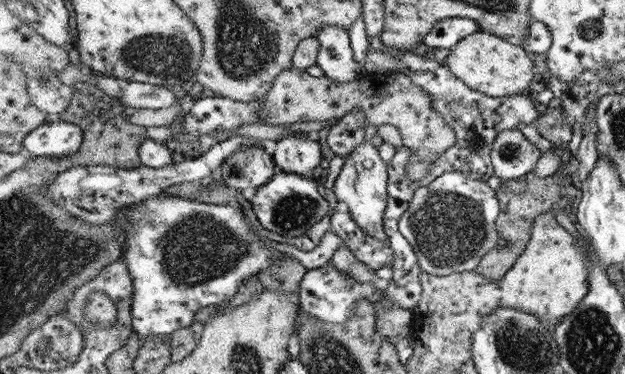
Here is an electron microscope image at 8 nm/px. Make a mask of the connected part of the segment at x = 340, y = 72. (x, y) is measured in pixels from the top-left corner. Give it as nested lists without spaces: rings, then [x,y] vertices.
[[[324,26],[316,33],[318,53],[315,64],[324,74],[339,82],[352,82],[362,70],[353,57],[348,29]]]

